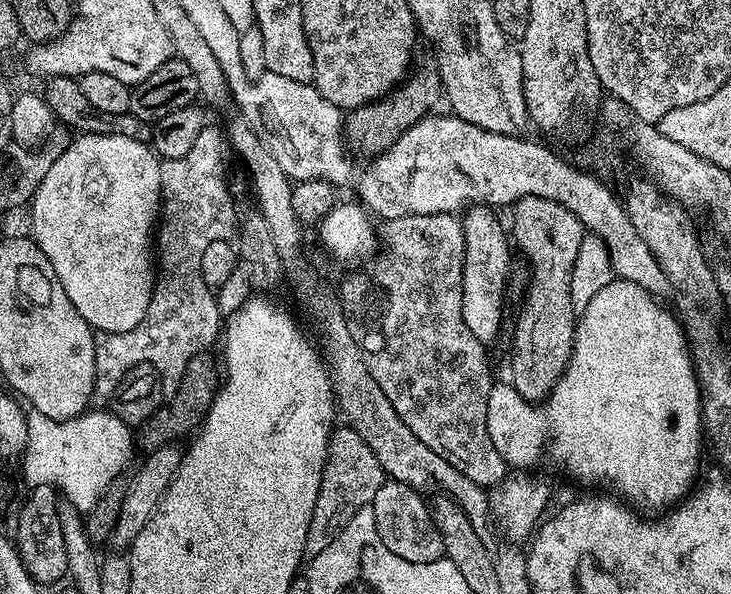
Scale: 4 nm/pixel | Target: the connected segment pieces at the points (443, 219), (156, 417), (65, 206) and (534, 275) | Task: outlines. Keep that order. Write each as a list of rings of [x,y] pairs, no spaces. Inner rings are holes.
[[[414,214],[387,221],[382,228],[384,264],[376,264],[369,272],[356,272],[338,286],[340,302],[348,316],[350,334],[366,358],[374,382],[382,386],[382,394],[390,398],[390,406],[398,410],[398,418],[414,430],[418,442],[426,442],[434,454],[446,458],[470,482],[478,482],[486,490],[501,483],[506,465],[488,429],[488,399],[494,377],[488,365],[486,345],[478,342],[462,319],[462,266],[464,265],[464,226],[459,215]]]
[[[199,352],[190,362],[186,362],[186,370],[178,382],[172,396],[167,397],[164,403],[152,417],[144,421],[138,432],[138,444],[144,447],[144,450],[162,448],[171,445],[173,442],[180,442],[188,431],[199,429],[204,416],[210,410],[214,402],[216,393],[222,383],[222,372],[211,360],[208,352]],[[192,428],[192,429],[191,429]],[[141,431],[141,432],[140,432]]]
[[[80,134],[50,166],[42,186],[34,194],[31,239],[50,258],[66,298],[97,333],[129,332],[146,318],[152,287],[156,285],[154,233],[162,207],[160,199],[161,159],[148,144],[125,136]]]
[[[536,196],[516,201],[512,211],[514,216],[512,228],[510,224],[510,236],[518,252],[520,247],[519,255],[531,267],[531,280],[522,297],[524,309],[512,332],[510,383],[514,390],[522,394],[522,398],[529,402],[543,402],[554,390],[572,357],[578,313],[570,298],[570,276],[586,229],[584,223],[560,203],[538,199]]]

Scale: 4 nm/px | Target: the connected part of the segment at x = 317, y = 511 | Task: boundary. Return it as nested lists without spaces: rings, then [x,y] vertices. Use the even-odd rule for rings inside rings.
[[[347,426],[333,427],[332,437],[328,439],[328,461],[318,490],[318,502],[314,502],[314,518],[310,518],[305,557],[322,554],[322,550],[326,550],[326,546],[330,546],[330,542],[350,526],[350,518],[354,518],[358,510],[371,505],[374,494],[382,490],[385,479],[374,450],[370,450],[362,440],[362,434]]]

